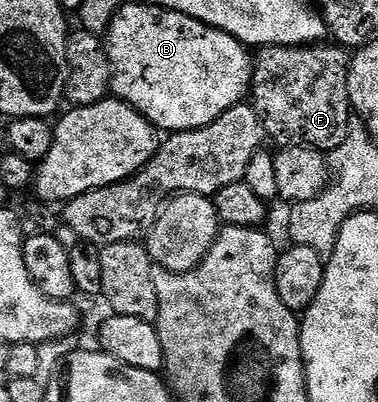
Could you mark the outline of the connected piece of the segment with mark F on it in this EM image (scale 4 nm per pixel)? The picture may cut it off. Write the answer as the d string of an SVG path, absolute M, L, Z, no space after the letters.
M337 44L313 46L264 46L252 58L252 85L248 91L260 124L264 124L267 139L282 142L283 147L307 146L310 150L329 152L350 135L352 107L348 92L350 58Z

